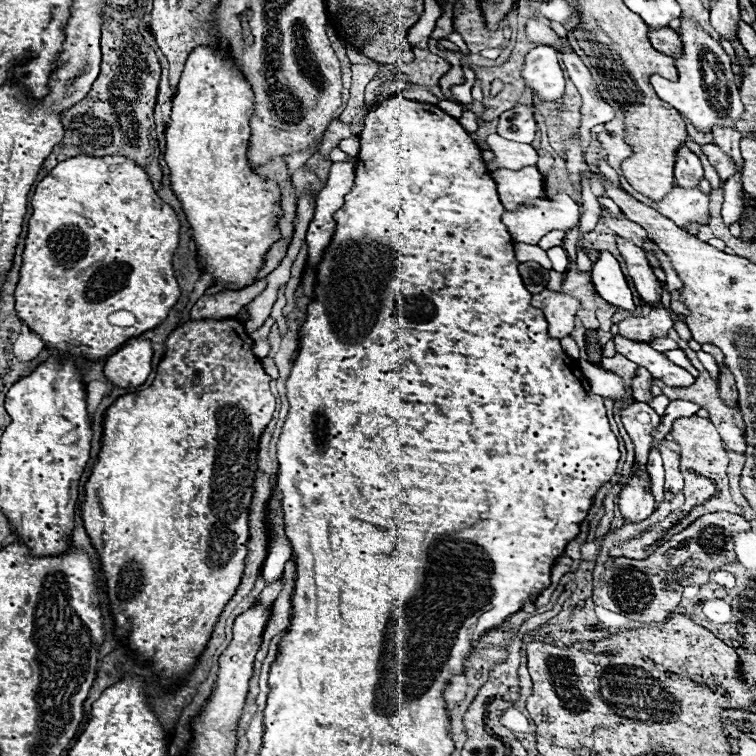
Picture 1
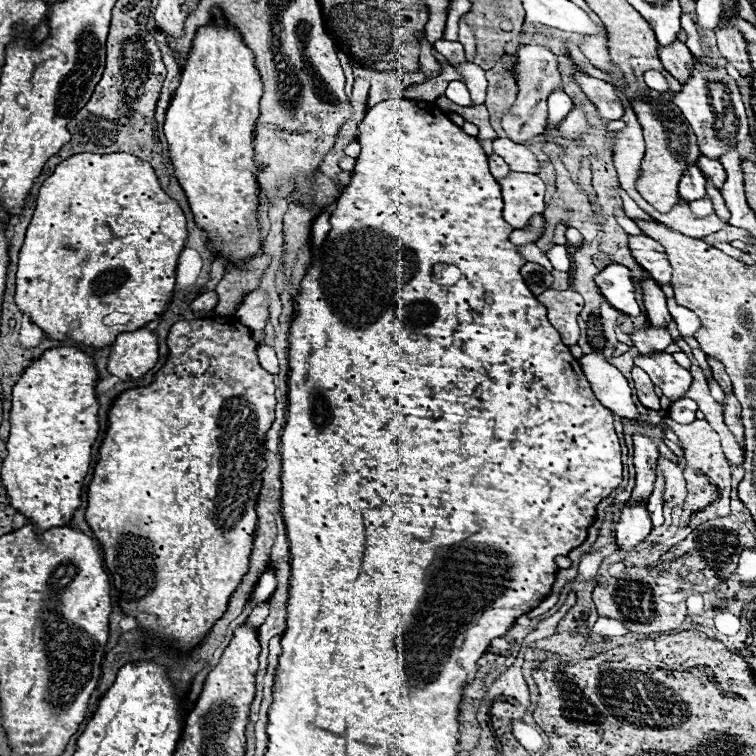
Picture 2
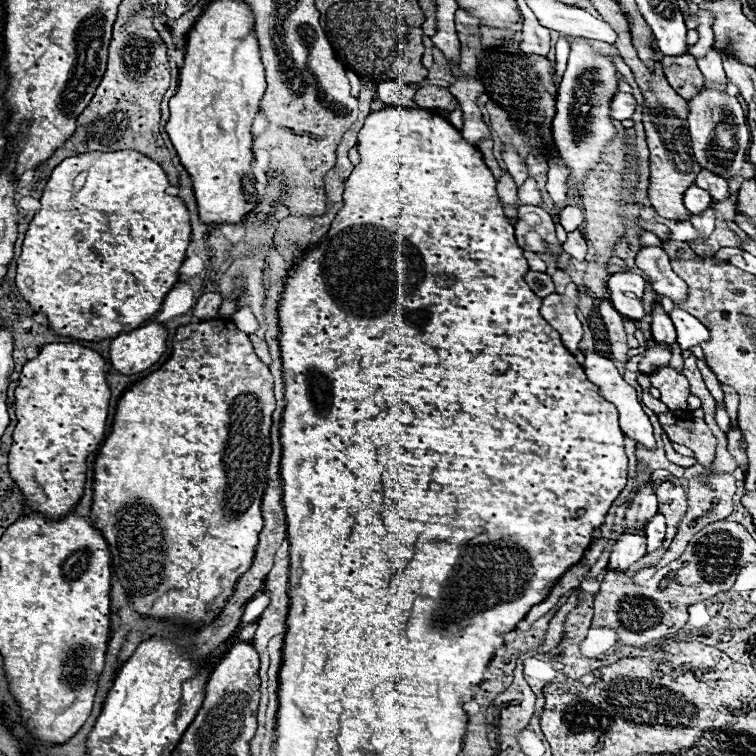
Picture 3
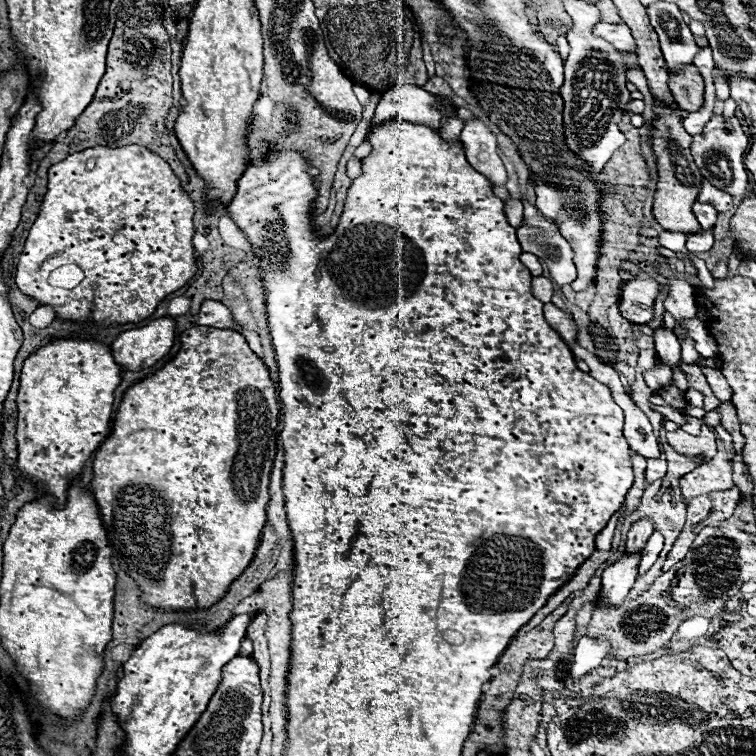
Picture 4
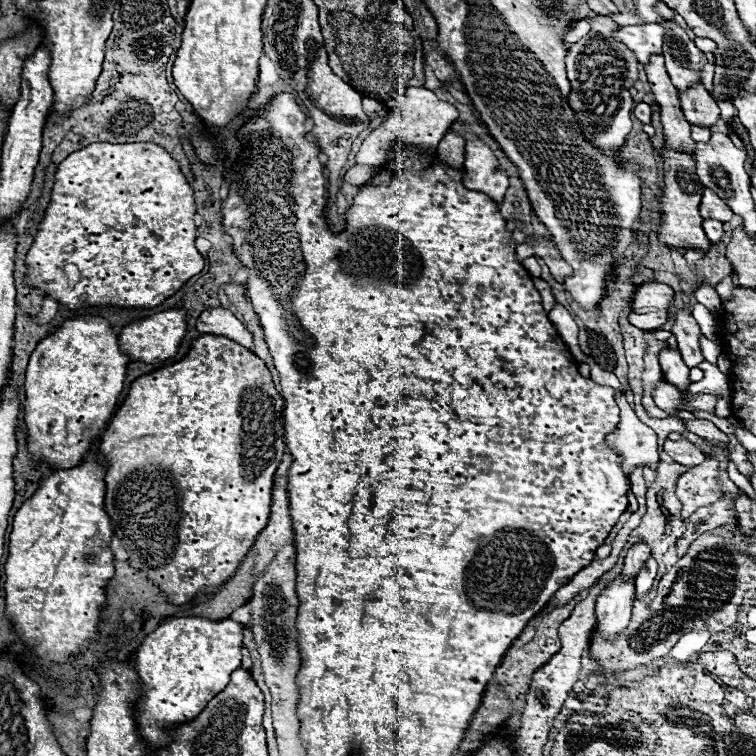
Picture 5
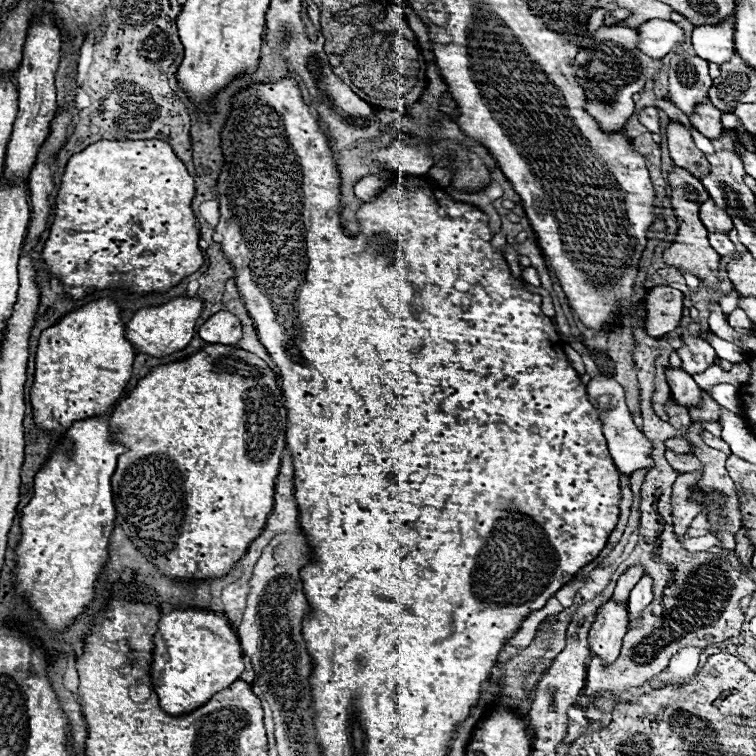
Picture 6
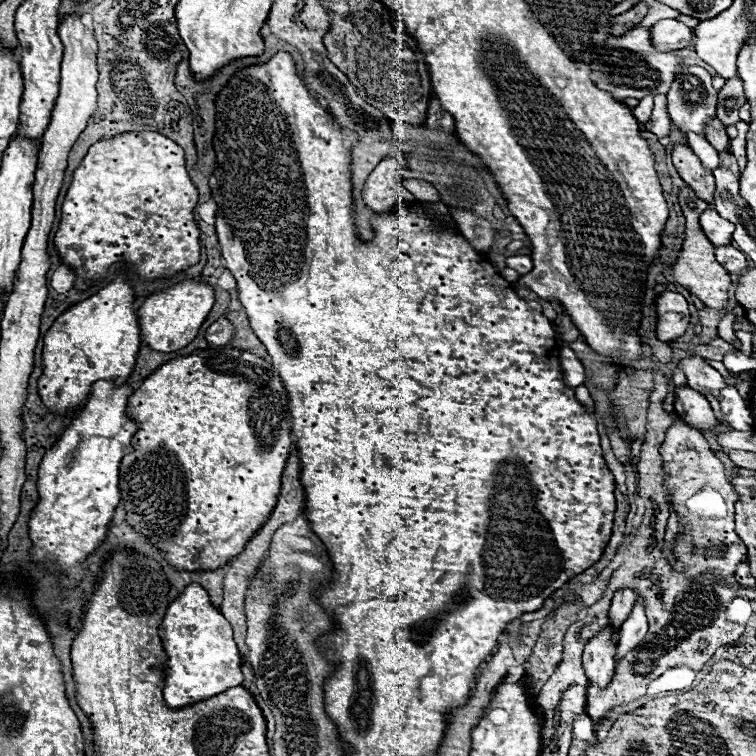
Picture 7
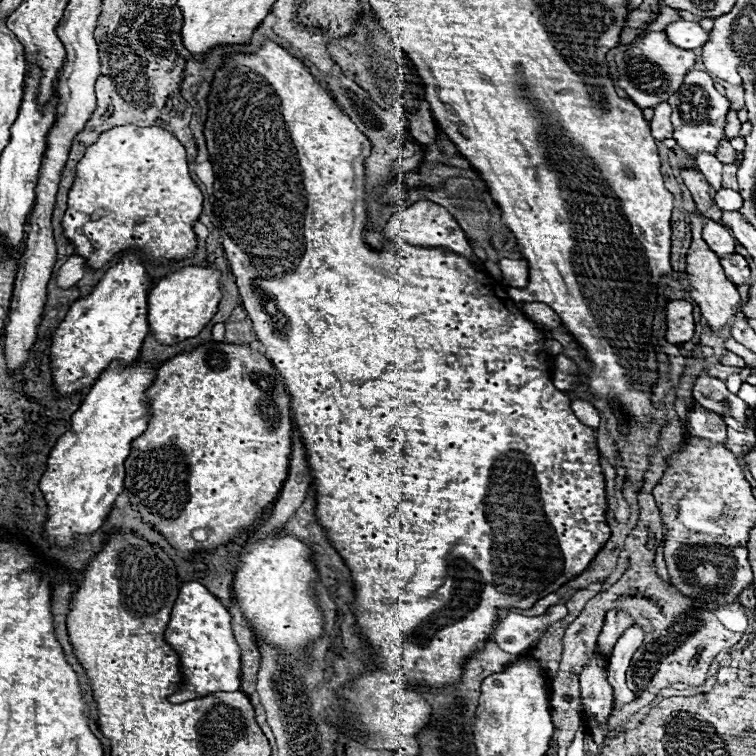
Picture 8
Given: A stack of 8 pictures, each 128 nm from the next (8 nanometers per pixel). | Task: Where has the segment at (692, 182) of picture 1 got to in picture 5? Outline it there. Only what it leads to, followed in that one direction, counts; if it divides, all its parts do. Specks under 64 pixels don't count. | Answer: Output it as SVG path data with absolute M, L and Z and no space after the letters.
M704 220L704 232L712 244L718 244L724 238L724 228L722 228L722 222L718 220Z

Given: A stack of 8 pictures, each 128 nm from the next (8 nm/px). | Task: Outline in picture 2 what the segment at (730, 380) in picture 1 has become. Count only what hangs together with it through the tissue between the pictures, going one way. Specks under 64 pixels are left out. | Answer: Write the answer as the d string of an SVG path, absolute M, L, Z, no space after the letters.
M734 394L726 396L724 422L726 422L728 430L732 432L732 436L736 438L736 442L742 442L744 440L744 428L742 428L742 422L740 422L740 402L734 398Z

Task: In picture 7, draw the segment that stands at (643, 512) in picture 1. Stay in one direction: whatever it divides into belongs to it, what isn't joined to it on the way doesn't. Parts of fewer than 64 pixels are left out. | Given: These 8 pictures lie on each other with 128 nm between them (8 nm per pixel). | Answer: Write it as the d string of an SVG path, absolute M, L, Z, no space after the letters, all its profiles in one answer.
M608 626L586 644L582 666L590 684L596 684L598 688L608 688L608 684L612 682L616 670L616 642L618 634L612 630L612 626Z

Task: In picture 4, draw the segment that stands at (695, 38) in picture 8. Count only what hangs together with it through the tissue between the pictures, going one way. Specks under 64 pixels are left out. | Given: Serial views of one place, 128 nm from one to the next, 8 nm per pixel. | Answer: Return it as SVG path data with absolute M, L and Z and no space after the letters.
M600 22L594 28L594 34L608 40L612 46L616 46L620 52L636 52L636 42L632 38L632 32L626 24L606 24Z

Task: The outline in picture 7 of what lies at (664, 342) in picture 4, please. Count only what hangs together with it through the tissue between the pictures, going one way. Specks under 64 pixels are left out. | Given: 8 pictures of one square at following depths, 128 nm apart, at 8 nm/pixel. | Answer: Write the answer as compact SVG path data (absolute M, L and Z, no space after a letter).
M690 386L676 390L674 406L676 406L676 414L688 424L692 424L696 430L714 430L716 426L720 426L720 422L716 420L710 408L710 402Z

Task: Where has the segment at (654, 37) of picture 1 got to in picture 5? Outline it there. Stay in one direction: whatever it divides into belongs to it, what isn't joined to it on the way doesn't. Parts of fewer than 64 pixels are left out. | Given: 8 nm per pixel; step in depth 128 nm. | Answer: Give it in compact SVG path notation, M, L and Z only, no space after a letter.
M696 84L686 92L680 92L680 102L682 102L686 120L694 126L712 128L720 118L716 100L710 96L710 92L702 84Z

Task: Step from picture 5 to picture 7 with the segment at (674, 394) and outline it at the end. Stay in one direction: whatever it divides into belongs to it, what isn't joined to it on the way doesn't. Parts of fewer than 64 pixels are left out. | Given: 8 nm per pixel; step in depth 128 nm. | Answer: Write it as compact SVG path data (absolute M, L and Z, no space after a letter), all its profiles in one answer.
M676 420L668 428L660 454L664 460L664 488L678 514L678 524L684 528L672 550L682 572L690 580L700 578L702 574L712 574L720 580L732 578L736 566L746 560L746 546L734 532L734 504L738 494L724 474L724 464L710 450L702 432L690 428L684 420Z

